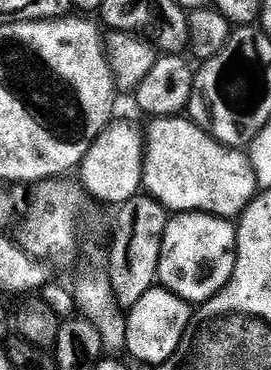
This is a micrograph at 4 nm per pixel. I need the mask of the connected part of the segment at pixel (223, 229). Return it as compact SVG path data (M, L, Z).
M181 212L165 228L158 262L159 283L187 304L199 306L230 282L236 265L236 224L209 212Z

